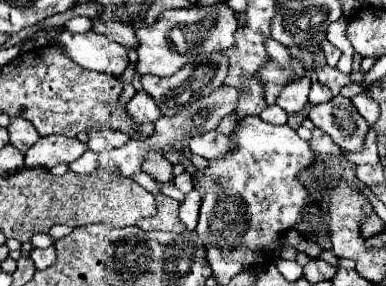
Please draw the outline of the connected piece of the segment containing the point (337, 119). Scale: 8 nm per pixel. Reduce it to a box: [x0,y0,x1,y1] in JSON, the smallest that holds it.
[309,96,369,152]

